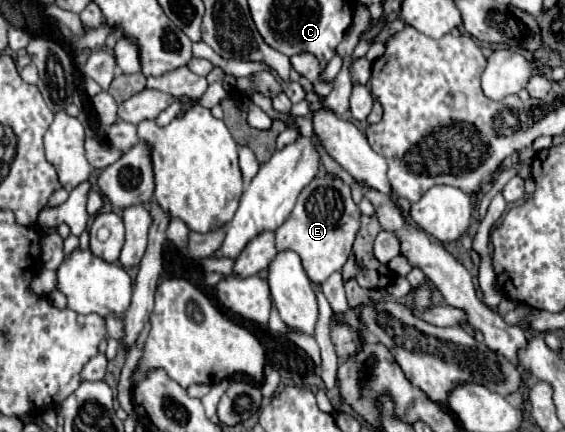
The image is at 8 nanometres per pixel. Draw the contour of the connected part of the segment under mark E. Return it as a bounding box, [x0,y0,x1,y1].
[275,175,361,283]

